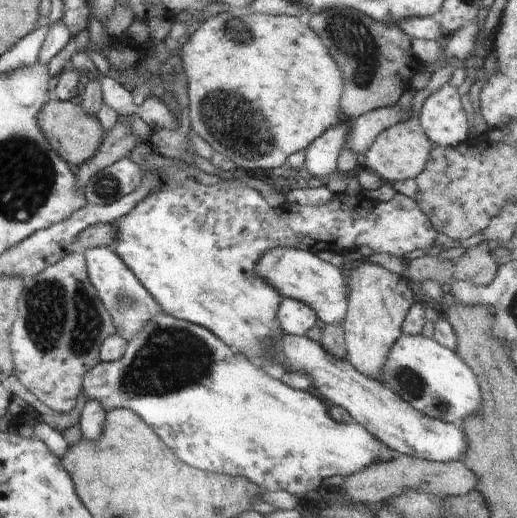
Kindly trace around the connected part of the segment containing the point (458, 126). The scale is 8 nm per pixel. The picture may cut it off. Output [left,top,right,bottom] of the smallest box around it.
[420,84,470,147]

